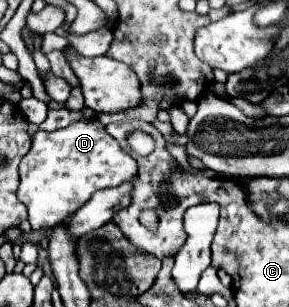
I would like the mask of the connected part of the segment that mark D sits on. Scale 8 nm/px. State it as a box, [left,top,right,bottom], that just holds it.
[18,119,136,229]

